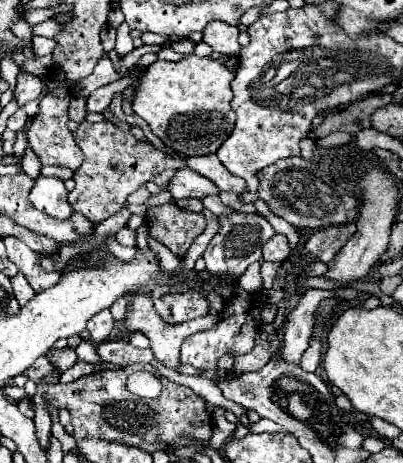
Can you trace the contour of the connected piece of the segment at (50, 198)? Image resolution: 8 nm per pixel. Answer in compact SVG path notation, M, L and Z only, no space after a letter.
M38 176L30 192L30 202L34 204L34 208L54 218L72 216L72 208L66 198L68 198L68 190L64 186L64 180L54 178L54 176Z

